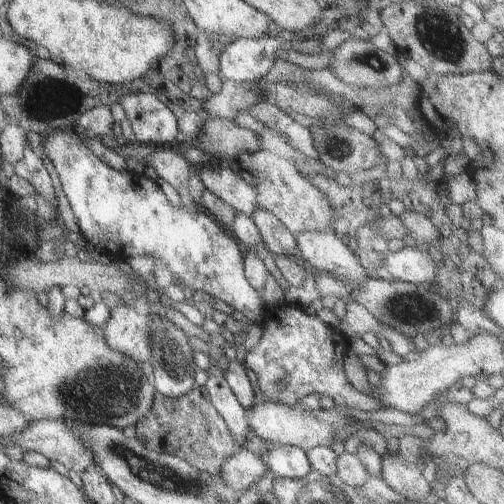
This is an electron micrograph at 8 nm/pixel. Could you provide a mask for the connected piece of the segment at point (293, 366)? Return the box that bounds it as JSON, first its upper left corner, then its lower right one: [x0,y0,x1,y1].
[245,302,382,412]

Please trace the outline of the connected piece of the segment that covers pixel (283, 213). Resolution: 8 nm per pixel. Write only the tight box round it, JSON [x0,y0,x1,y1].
[224,149,335,235]

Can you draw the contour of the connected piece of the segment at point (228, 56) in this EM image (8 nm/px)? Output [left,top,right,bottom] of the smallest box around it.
[219,34,283,83]

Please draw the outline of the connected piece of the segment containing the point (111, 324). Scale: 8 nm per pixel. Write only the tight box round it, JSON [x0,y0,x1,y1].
[101,303,153,362]

